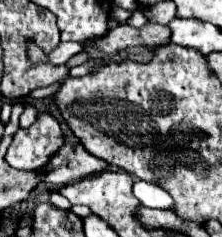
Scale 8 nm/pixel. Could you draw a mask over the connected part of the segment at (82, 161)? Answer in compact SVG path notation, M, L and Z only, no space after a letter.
M64 142L64 146L58 150L58 156L54 156L54 160L50 160L50 164L46 164L42 170L42 182L60 186L92 174L100 174L108 170L108 162L92 156L82 144Z

